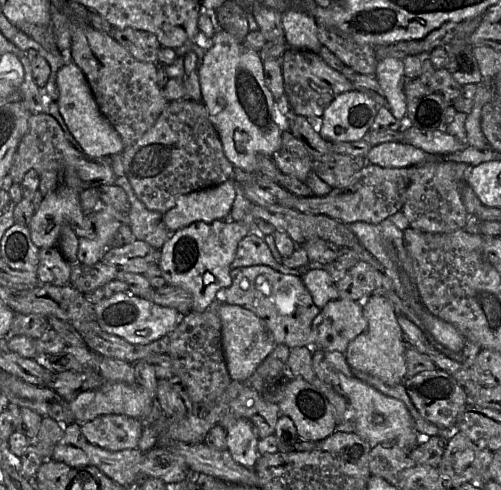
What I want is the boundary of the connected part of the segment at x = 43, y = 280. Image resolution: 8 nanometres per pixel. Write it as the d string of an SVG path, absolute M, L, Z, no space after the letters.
M57 246L39 251L37 277L42 285L65 286L70 284L73 265Z

